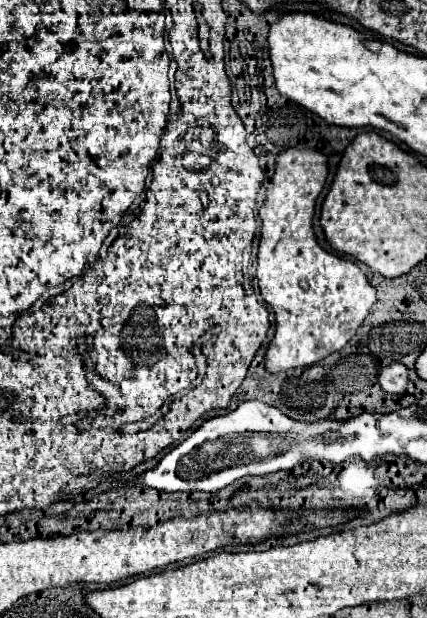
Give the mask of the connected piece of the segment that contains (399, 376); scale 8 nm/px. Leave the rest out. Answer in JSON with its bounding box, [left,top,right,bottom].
[378,362,410,394]

